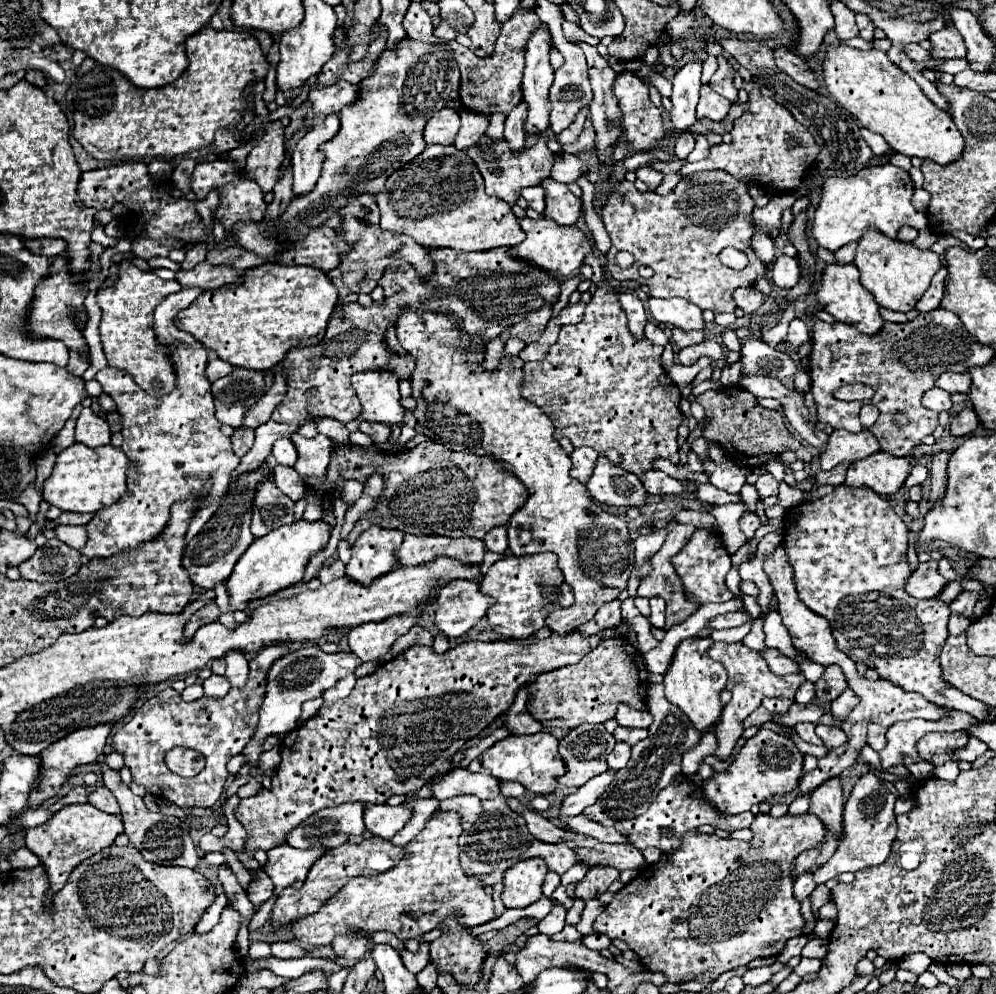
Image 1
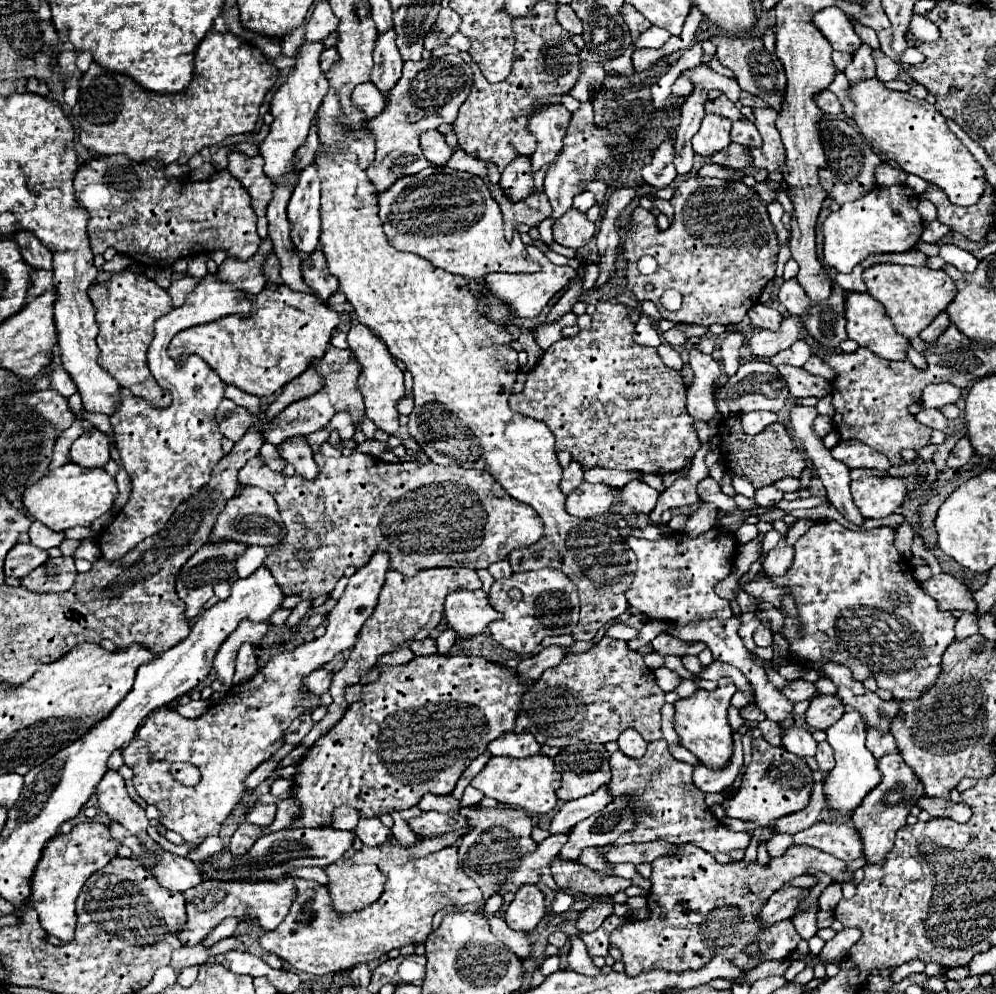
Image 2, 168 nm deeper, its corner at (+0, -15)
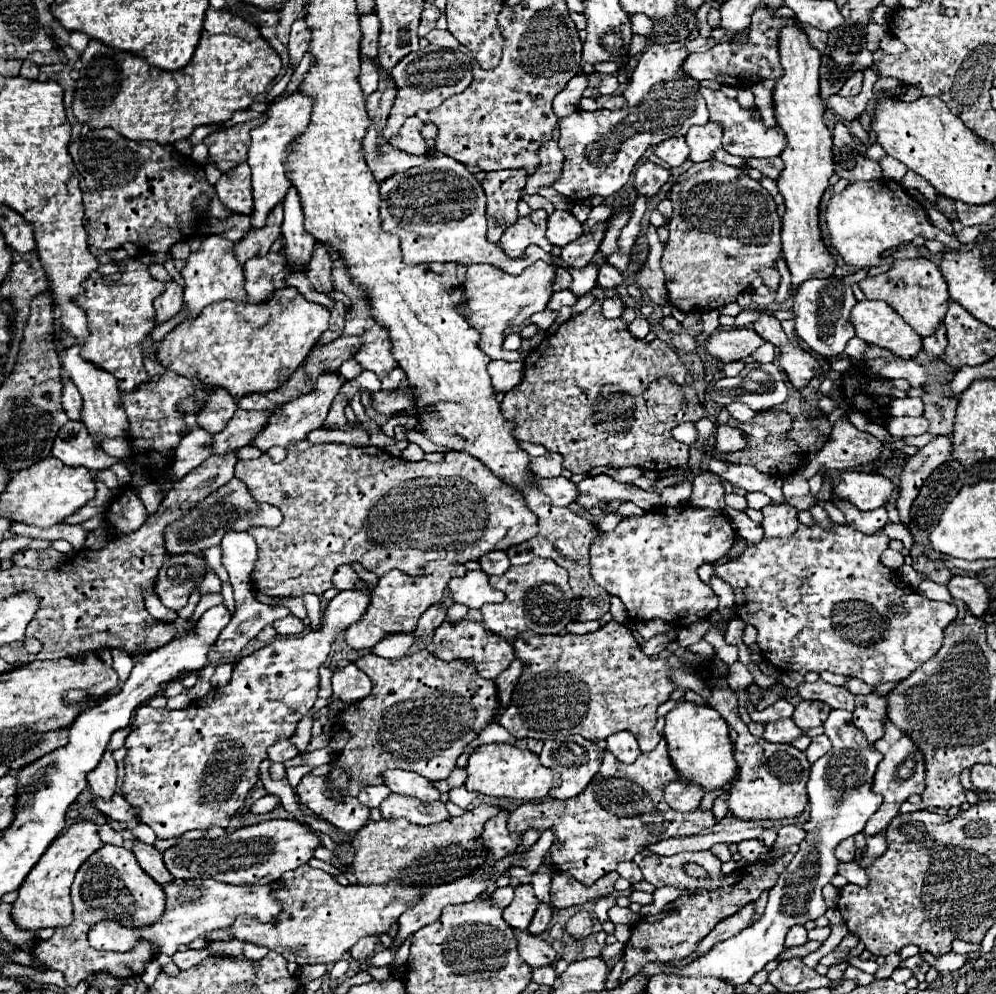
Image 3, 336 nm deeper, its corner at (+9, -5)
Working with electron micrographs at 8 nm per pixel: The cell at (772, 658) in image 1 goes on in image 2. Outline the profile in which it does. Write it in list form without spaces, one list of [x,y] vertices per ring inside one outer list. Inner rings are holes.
[[[802,679],[792,681],[788,687],[782,689],[782,693],[790,701],[794,701],[794,703],[798,703],[798,701],[810,701],[810,699],[814,699],[818,695],[816,685],[814,683],[808,683],[808,681],[802,681]]]

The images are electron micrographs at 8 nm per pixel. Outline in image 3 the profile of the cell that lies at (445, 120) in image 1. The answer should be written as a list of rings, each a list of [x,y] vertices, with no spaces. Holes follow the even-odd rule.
[[[409,117],[405,121],[405,125],[401,127],[399,135],[391,139],[391,145],[405,153],[411,153],[411,155],[429,153],[429,147],[421,135],[421,127],[423,127],[423,121],[419,121],[419,117]]]

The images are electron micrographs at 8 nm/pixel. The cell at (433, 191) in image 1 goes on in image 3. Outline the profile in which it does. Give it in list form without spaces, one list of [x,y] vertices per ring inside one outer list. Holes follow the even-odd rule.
[[[441,155],[441,169],[421,173],[393,173],[389,181],[379,183],[379,195],[381,229],[399,237],[403,259],[411,265],[431,261],[453,261],[457,265],[489,263],[505,273],[519,275],[525,267],[539,259],[553,263],[551,255],[541,247],[531,245],[525,251],[525,257],[511,259],[501,249],[501,245],[487,241],[485,193],[481,183],[465,165],[453,161],[451,157]]]

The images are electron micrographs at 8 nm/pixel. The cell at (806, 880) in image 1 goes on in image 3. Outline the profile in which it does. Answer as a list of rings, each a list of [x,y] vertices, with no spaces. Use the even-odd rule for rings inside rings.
[[[793,925],[793,929],[789,929],[787,933],[787,943],[785,947],[793,947],[793,945],[803,945],[807,941],[807,929],[803,925]]]

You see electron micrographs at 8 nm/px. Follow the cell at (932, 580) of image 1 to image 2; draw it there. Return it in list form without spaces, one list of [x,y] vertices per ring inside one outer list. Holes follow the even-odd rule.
[[[940,573],[940,575],[932,575],[930,579],[922,581],[920,587],[938,601],[938,605],[942,607],[942,611],[954,611],[954,609],[960,609],[960,611],[970,611],[970,613],[978,613],[978,607],[976,607],[976,601],[972,597],[972,591],[962,585],[956,577],[952,575],[946,575],[946,573]]]

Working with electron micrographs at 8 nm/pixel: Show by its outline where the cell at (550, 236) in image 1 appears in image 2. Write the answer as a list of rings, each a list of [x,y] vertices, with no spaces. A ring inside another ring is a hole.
[[[530,247],[530,257],[534,261],[540,261],[542,265],[542,271],[540,273],[534,273],[534,275],[510,275],[510,273],[490,273],[484,277],[484,285],[490,289],[490,293],[494,297],[498,297],[506,307],[508,311],[512,311],[516,317],[520,318],[534,318],[538,317],[542,313],[542,309],[548,305],[548,301],[560,291],[564,289],[566,285],[570,285],[578,273],[570,267],[570,265],[564,265],[564,267],[558,267],[554,263],[550,263],[546,259],[546,255],[538,249],[538,247]]]

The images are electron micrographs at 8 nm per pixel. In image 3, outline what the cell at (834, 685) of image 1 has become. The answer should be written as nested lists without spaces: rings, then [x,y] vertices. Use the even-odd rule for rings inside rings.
[[[799,701],[793,713],[793,721],[797,725],[801,725],[803,731],[811,729],[811,727],[819,727],[823,725],[823,721],[829,717],[829,707],[825,703],[817,703],[817,701]]]

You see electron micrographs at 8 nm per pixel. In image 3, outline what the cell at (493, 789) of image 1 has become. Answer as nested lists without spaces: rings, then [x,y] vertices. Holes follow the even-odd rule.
[[[387,769],[383,777],[385,777],[385,785],[399,795],[415,797],[419,801],[437,801],[441,795],[433,783],[429,783],[425,777],[417,773],[409,773],[403,769]]]

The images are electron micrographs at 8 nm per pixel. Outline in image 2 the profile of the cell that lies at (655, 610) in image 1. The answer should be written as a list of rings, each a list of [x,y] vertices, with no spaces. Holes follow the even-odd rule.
[[[668,633],[658,635],[652,641],[652,647],[658,655],[676,655],[676,657],[684,657],[684,655],[698,655],[702,649],[706,649],[706,643],[694,643],[694,641],[682,641],[678,637],[672,637]]]

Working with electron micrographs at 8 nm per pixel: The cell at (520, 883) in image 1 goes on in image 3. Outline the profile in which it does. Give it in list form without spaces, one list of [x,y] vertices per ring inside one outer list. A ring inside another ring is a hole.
[[[519,885],[515,887],[515,895],[513,901],[503,909],[503,919],[517,929],[527,929],[531,923],[531,917],[537,909],[539,899],[533,893],[533,885]]]

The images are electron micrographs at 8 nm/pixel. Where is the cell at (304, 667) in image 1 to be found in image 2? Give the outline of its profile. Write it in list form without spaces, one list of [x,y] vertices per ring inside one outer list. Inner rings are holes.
[[[318,669],[318,671],[314,671],[312,675],[308,675],[306,683],[308,683],[310,693],[314,693],[314,695],[324,695],[324,693],[328,691],[330,683],[332,683],[332,677],[334,677],[334,673],[330,673],[330,671],[326,671],[326,669]]]

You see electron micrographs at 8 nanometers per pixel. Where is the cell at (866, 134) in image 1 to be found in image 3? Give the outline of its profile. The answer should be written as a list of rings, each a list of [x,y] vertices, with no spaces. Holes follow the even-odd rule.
[[[885,157],[885,159],[881,159],[879,165],[881,165],[881,173],[883,173],[883,177],[895,179],[895,181],[901,181],[903,175],[905,175],[905,171],[907,171],[907,167],[905,167],[901,161],[893,159],[893,157]]]

